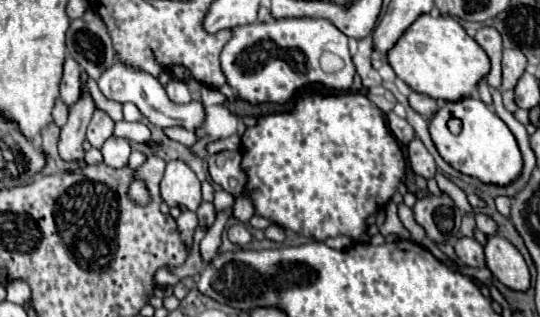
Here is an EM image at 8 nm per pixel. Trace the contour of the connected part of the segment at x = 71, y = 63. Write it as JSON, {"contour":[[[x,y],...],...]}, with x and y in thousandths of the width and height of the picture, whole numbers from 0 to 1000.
{"contour":[[[126,180],[119,192],[119,243],[115,243],[115,262],[111,262],[111,312],[126,338],[133,338],[152,300],[148,230],[152,230],[152,211],[133,180]]]}

